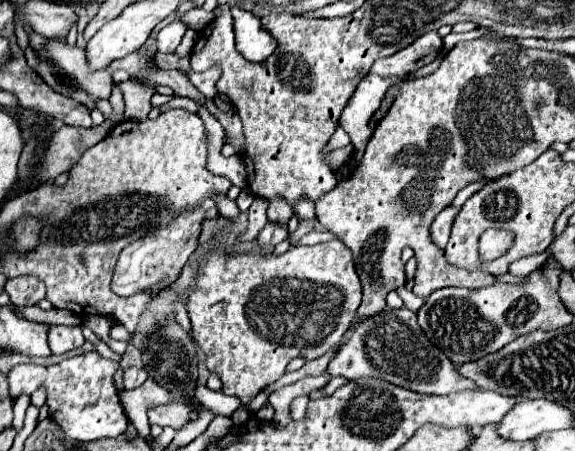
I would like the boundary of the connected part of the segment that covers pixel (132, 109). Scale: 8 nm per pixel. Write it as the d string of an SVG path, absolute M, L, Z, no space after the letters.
M128 80L128 82L113 83L121 89L126 100L126 120L146 120L152 106L150 98L156 92L156 86L146 86L142 80Z

